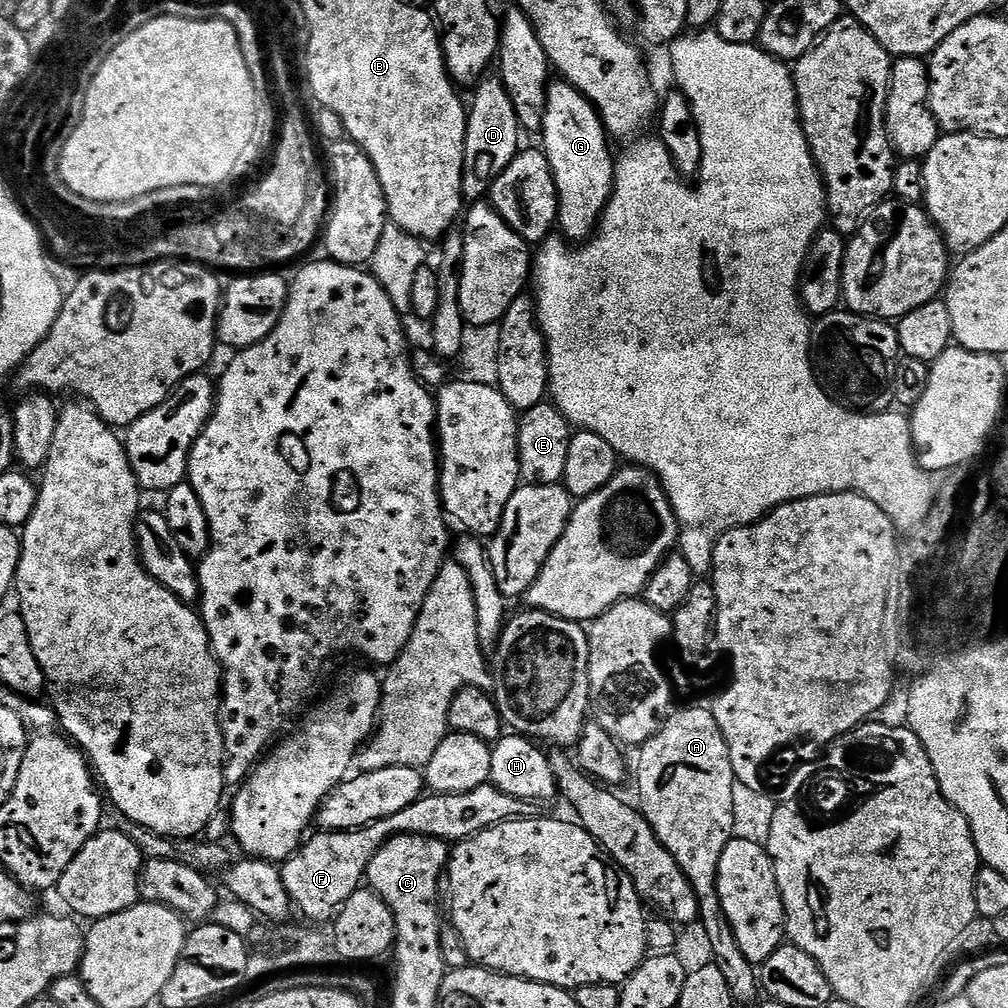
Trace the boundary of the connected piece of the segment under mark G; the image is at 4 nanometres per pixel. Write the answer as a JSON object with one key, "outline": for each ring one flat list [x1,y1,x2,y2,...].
{"outline":[[560,78,549,83,546,118,542,129,542,151,548,157,558,194,558,228,569,241,583,242,595,232,600,215,612,197,616,179,614,155,608,149,610,137,600,121,595,105,573,84]]}

